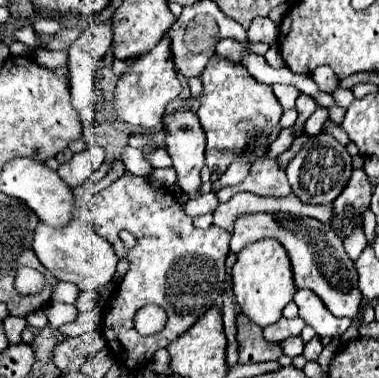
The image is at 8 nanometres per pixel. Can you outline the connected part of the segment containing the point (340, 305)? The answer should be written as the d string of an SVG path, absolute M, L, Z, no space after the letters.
M246 213L234 221L230 251L238 253L244 245L264 237L276 237L288 251L294 267L296 287L314 291L324 301L328 311L336 317L358 317L358 313L362 311L362 295L356 287L356 267L346 255L342 241L336 237L330 225L312 217L300 217L290 213Z

